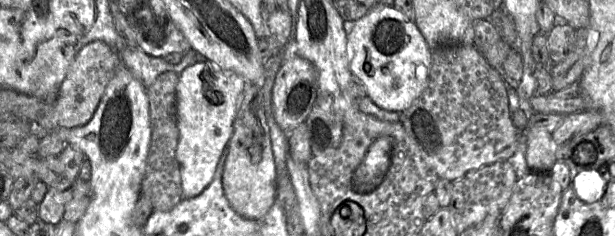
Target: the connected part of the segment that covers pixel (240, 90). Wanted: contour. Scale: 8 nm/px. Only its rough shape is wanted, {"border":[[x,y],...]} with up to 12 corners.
{"border":[[201,59],[179,73],[184,198],[211,183],[243,77]]}

